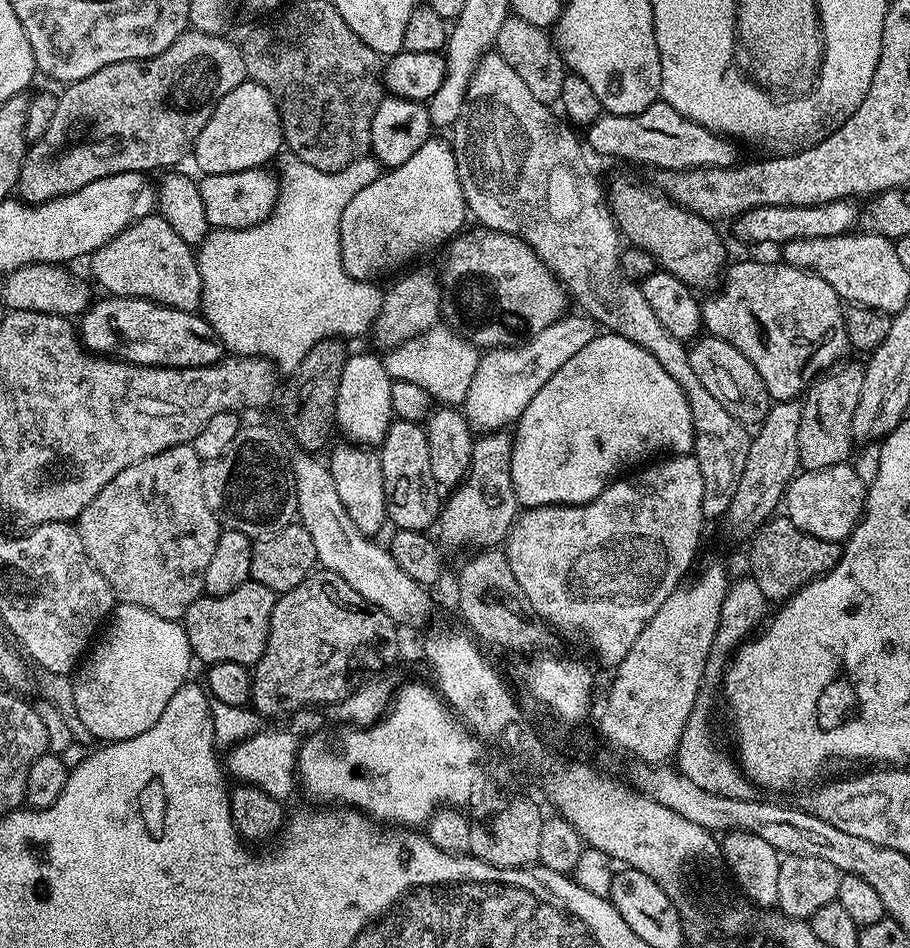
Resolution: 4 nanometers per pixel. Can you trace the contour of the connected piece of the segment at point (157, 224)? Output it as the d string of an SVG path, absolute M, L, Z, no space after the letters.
M159 214L142 218L137 224L122 230L122 234L118 234L113 240L106 242L106 246L92 253L90 263L93 278L105 288L108 296L137 296L183 312L196 312L200 307L202 274L196 265L193 245L182 242L182 238L174 234L174 226L170 226L170 222L166 222Z

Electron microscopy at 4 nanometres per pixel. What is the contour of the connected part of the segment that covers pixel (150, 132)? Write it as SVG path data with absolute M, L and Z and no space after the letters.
M189 30L176 39L174 46L154 58L114 62L90 74L90 78L67 85L64 93L59 93L56 109L43 125L44 137L33 143L24 155L19 195L27 203L41 204L78 190L86 186L86 182L98 182L98 178L123 172L152 174L155 168L175 169L176 163L195 149L198 134L202 126L206 126L214 106L246 78L244 53L226 37Z

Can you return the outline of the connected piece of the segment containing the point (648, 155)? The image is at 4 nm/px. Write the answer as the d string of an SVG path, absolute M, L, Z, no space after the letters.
M661 99L638 114L623 116L604 112L593 124L587 125L586 132L587 147L592 147L598 155L618 156L665 172L681 172L687 168L730 168L738 160L737 145L729 137L706 130L706 126L698 126L698 122L690 122L690 118L678 114L674 106Z

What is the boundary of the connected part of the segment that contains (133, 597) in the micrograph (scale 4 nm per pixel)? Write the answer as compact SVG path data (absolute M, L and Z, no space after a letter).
M179 444L170 450L162 450L150 458L142 458L142 462L134 462L134 466L126 466L126 470L122 470L122 474L118 474L118 478L114 478L110 482L106 482L106 486L102 486L102 490L94 498L94 502L90 502L90 506L86 506L86 510L82 510L75 525L80 532L80 545L84 547L88 561L100 571L102 578L106 578L106 582L110 582L117 601L145 608L150 610L150 614L154 614L156 618L166 618L175 622L183 621L186 610L190 610L192 603L204 592L206 569L210 557L214 555L214 546L218 546L218 538L222 531L220 521L217 520L206 502L206 494L202 490L202 462L191 444Z

